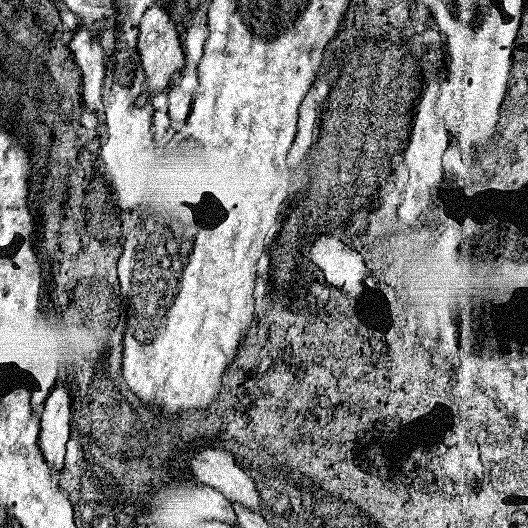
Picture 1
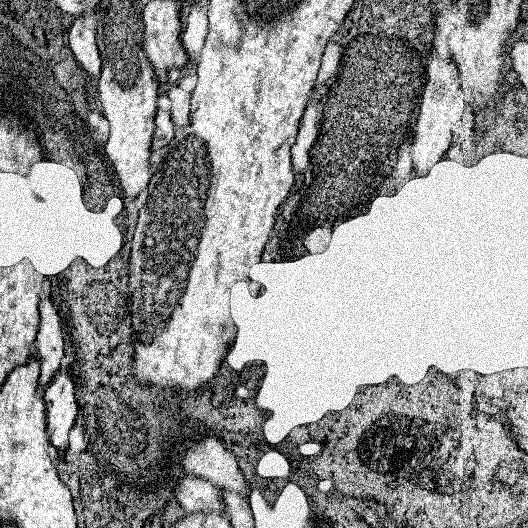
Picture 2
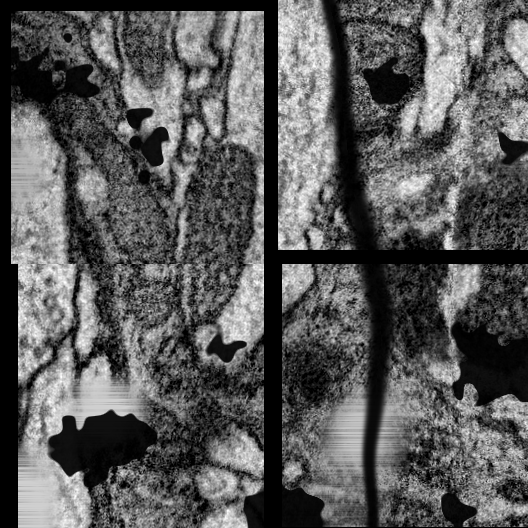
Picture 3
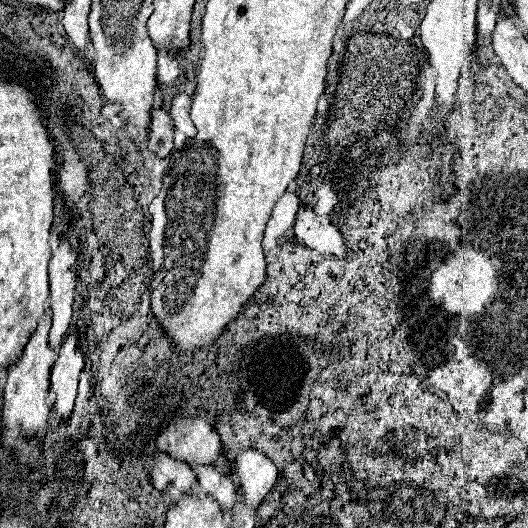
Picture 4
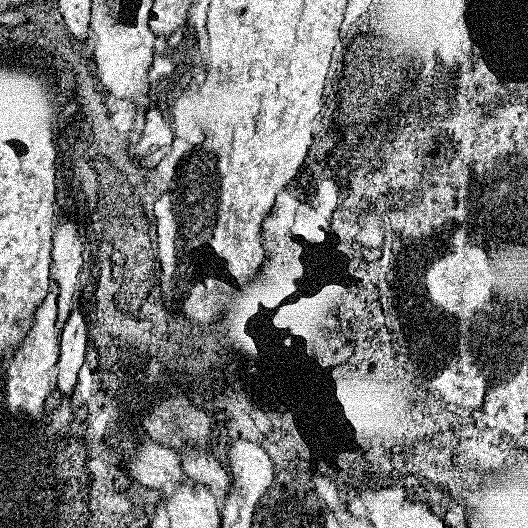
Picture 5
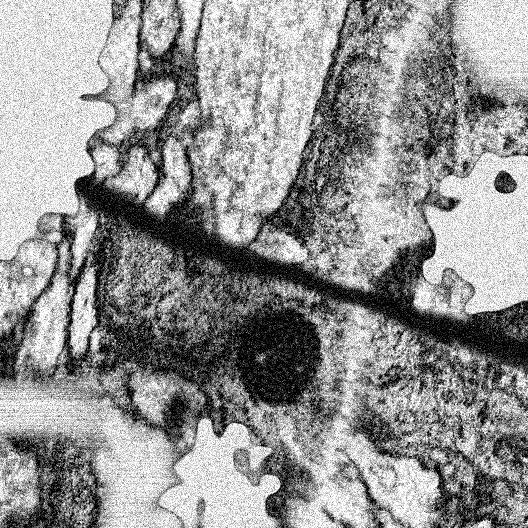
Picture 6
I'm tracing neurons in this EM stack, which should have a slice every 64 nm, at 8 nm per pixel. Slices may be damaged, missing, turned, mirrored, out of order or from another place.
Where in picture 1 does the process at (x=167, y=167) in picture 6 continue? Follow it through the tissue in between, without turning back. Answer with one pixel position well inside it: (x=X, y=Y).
(x=179, y=102)

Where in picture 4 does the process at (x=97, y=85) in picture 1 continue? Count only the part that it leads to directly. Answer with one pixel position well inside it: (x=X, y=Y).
(x=76, y=13)

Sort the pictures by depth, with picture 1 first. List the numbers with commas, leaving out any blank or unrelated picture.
1, 2, 3, 4, 5, 6

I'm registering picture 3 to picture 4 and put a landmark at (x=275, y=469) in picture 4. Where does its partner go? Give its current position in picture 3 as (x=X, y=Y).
(x=309, y=466)

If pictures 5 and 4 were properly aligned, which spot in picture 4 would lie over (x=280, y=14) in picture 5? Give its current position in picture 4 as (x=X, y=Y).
(x=280, y=14)

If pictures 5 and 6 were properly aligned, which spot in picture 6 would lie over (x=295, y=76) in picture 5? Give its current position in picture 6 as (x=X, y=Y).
(x=283, y=104)

